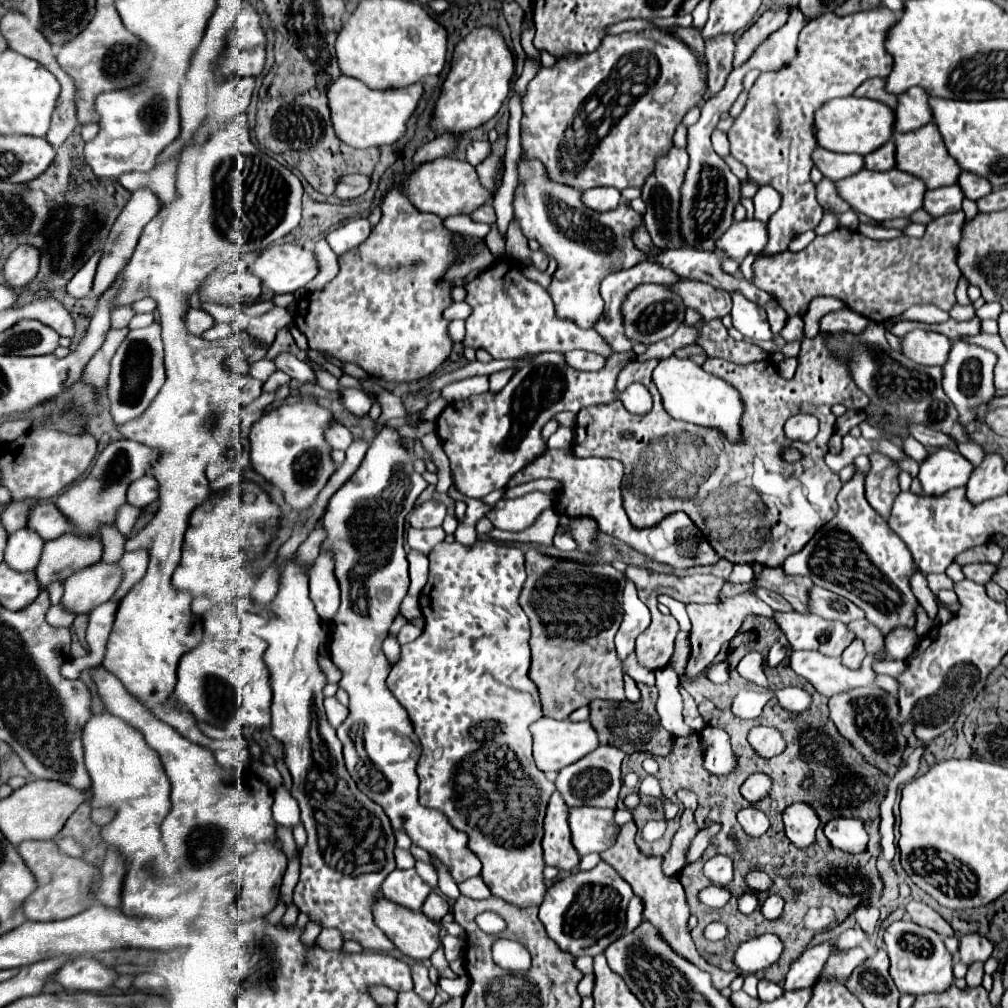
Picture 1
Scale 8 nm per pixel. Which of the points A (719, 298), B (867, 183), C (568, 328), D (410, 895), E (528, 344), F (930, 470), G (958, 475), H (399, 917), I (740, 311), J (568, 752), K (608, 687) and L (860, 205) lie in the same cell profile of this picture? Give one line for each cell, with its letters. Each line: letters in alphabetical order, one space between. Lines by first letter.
A
B L
C E
D
F G
H
I
J
K

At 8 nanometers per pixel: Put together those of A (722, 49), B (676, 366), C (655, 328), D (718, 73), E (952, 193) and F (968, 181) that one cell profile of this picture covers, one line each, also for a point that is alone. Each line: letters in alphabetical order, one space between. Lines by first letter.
A D
B
C
E
F

